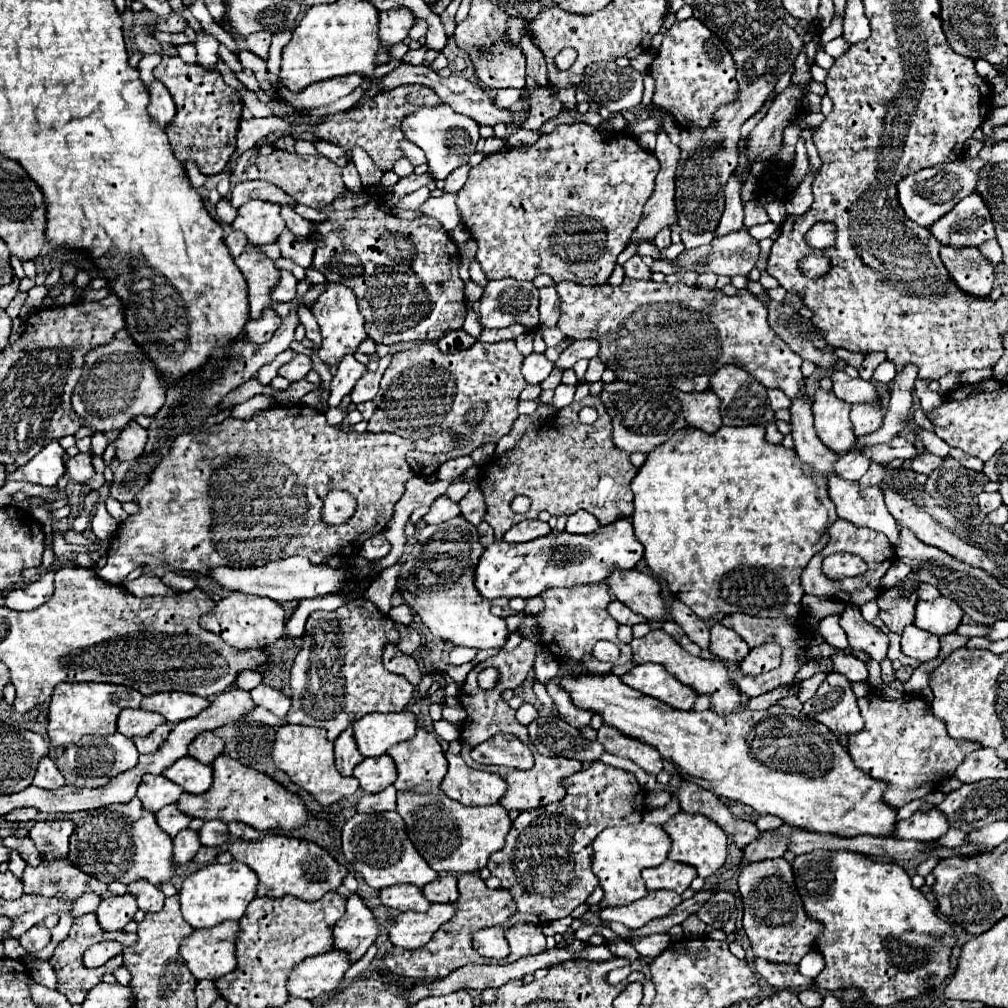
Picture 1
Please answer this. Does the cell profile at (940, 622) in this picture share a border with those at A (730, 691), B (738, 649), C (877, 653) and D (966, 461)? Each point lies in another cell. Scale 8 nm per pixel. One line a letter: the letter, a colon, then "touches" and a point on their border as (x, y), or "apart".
A: apart
B: apart
C: apart
D: apart

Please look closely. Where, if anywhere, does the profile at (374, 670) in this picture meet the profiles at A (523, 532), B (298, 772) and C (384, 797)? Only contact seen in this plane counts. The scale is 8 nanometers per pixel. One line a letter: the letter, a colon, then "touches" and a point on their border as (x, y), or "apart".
A: apart
B: touches (309, 726)
C: apart

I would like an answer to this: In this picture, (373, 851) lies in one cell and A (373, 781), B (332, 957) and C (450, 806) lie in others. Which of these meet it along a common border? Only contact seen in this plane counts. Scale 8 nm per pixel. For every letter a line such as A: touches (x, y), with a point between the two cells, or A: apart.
A: apart
B: apart
C: touches (413, 843)

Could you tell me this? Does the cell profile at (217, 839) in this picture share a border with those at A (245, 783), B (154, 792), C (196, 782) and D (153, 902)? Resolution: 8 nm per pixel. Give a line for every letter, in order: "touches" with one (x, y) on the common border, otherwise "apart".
A: touches (217, 819)
B: apart
C: apart
D: apart

